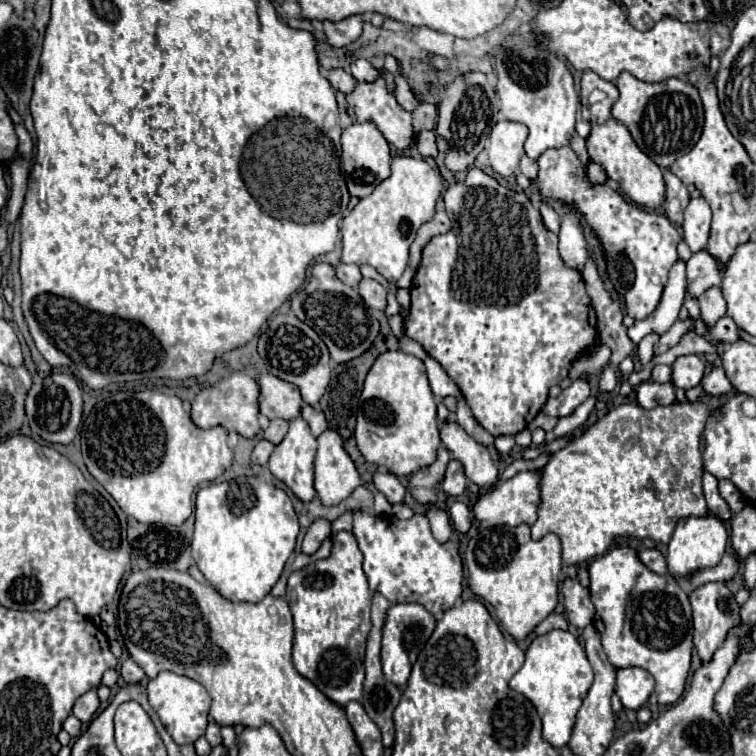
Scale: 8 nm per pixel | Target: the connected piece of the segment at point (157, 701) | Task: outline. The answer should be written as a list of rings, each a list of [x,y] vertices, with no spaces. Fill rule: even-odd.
[[[161,671],[155,679],[149,681],[147,695],[149,695],[149,705],[159,715],[163,727],[167,729],[167,733],[171,735],[175,743],[179,745],[195,743],[205,733],[205,727],[209,721],[211,699],[209,699],[207,689],[201,683],[187,679],[183,675],[175,675],[171,671]]]

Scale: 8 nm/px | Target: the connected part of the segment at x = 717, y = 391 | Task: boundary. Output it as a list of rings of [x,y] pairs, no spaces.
[[[715,367],[711,369],[711,373],[707,373],[703,377],[703,383],[701,383],[703,391],[707,391],[709,395],[723,395],[723,393],[729,393],[733,389],[731,381],[727,379],[725,371],[721,367]]]

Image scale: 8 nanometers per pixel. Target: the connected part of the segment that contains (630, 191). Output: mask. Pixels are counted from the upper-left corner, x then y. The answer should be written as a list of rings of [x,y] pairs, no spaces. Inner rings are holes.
[[[615,119],[603,123],[603,125],[593,125],[591,135],[587,139],[587,149],[589,149],[589,159],[607,173],[609,179],[619,183],[621,193],[625,193],[637,207],[641,209],[657,209],[665,201],[665,181],[663,181],[663,171],[643,153],[639,147],[635,147],[635,141],[631,135],[627,135],[625,127],[619,127]]]

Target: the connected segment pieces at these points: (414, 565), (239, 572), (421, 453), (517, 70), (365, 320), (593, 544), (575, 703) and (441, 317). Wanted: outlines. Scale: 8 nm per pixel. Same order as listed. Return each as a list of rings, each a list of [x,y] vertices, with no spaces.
[[[355,511],[353,535],[363,553],[363,569],[371,591],[383,593],[391,603],[417,603],[429,613],[439,615],[461,597],[463,563],[457,543],[437,543],[425,515],[413,515],[411,519],[401,521],[391,515]]]
[[[237,477],[231,481],[213,483],[199,489],[195,503],[195,533],[191,541],[191,557],[195,559],[207,583],[215,591],[219,591],[221,597],[233,603],[239,601],[259,603],[277,583],[285,561],[291,557],[295,549],[297,533],[299,521],[293,503],[283,489],[271,483],[263,483],[257,477]]]
[[[385,351],[377,357],[363,385],[355,439],[361,455],[369,463],[385,467],[397,477],[429,467],[437,459],[437,449],[441,445],[437,403],[433,401],[421,359],[403,351]]]
[[[527,25],[509,33],[495,49],[495,71],[497,71],[497,95],[501,101],[501,115],[507,121],[525,123],[529,127],[525,151],[531,159],[537,161],[543,155],[543,151],[565,147],[573,139],[579,95],[575,91],[573,75],[567,63],[535,47],[531,49],[527,45],[529,39],[531,31],[527,31]]]
[[[315,263],[307,285],[291,297],[291,309],[303,323],[319,333],[319,337],[327,343],[327,349],[335,363],[347,363],[363,355],[379,335],[377,317],[367,311],[367,305],[355,289],[337,279],[335,269],[327,263]]]
[[[623,403],[611,409],[583,435],[573,437],[571,445],[553,453],[545,465],[541,479],[541,507],[539,519],[531,527],[533,539],[541,541],[547,533],[555,533],[561,541],[563,563],[579,567],[589,559],[601,557],[617,537],[653,539],[669,543],[675,525],[683,517],[707,517],[709,509],[701,489],[703,457],[699,439],[703,435],[709,409],[703,403],[673,403],[655,407],[651,411]]]
[[[549,631],[547,635],[535,637],[527,649],[525,665],[513,675],[511,689],[523,693],[537,709],[543,721],[543,739],[561,749],[569,743],[577,711],[593,683],[593,669],[579,641],[569,631]]]
[[[471,167],[465,181],[449,185],[449,189],[445,191],[445,209],[447,215],[453,221],[453,227],[449,233],[433,237],[425,249],[423,249],[423,259],[421,265],[415,273],[415,279],[411,283],[411,311],[405,319],[405,333],[419,341],[423,345],[423,349],[437,359],[443,369],[447,371],[447,375],[451,375],[451,379],[457,383],[457,387],[461,389],[463,397],[467,399],[467,405],[471,407],[477,423],[487,429],[493,437],[499,435],[517,435],[519,431],[523,431],[533,419],[535,415],[541,411],[541,407],[547,401],[547,393],[553,385],[559,385],[561,379],[567,377],[571,363],[577,361],[583,353],[587,353],[587,349],[591,349],[595,345],[597,339],[597,317],[595,311],[591,307],[589,295],[585,291],[585,283],[581,277],[579,269],[571,269],[563,263],[563,259],[559,257],[559,249],[557,249],[557,235],[551,233],[545,225],[543,219],[539,215],[539,209],[535,209],[531,205],[531,201],[527,199],[527,195],[521,191],[513,191],[507,189],[503,185],[497,183],[497,179],[489,177],[487,173],[483,173],[477,167]]]

